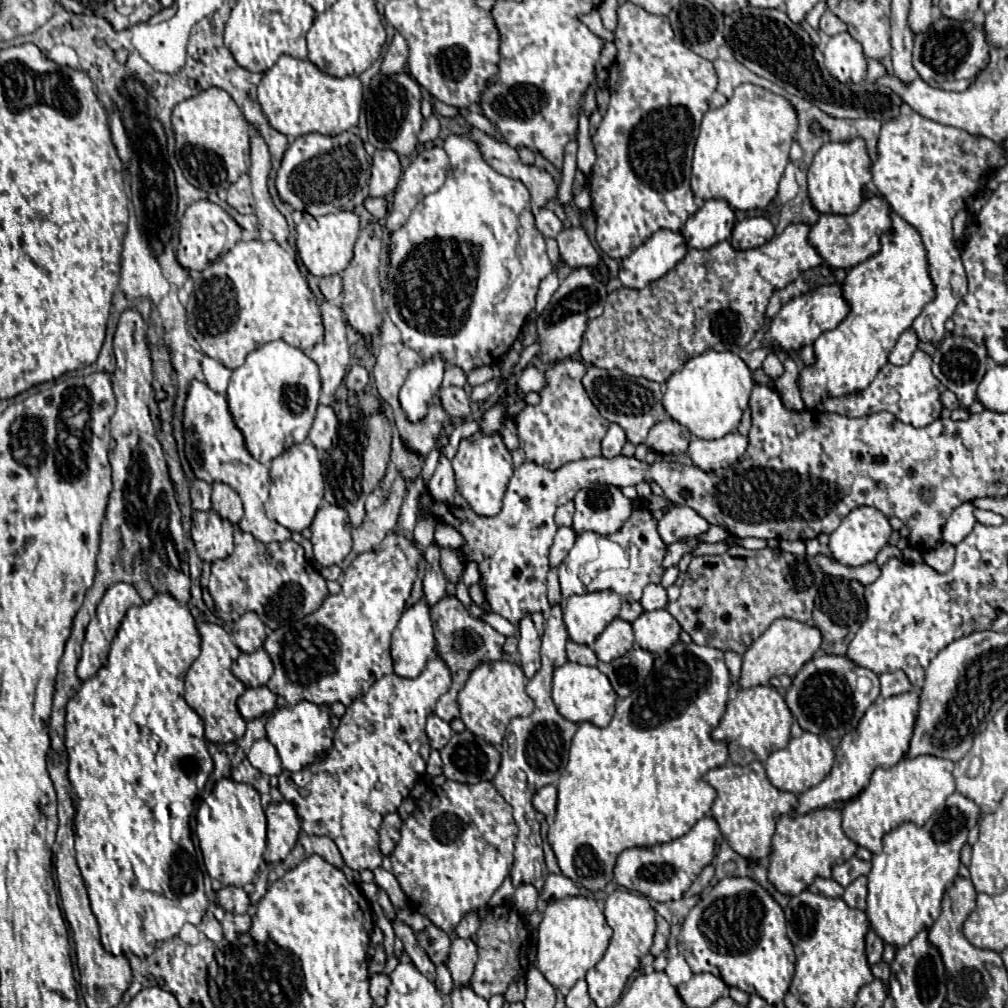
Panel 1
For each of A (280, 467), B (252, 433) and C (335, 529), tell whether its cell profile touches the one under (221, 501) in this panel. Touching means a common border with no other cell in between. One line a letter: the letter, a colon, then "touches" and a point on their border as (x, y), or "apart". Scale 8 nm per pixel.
A: apart
B: apart
C: apart

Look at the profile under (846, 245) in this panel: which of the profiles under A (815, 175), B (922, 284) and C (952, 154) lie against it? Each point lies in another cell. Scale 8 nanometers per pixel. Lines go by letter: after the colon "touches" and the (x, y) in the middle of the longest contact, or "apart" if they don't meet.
A: touches (846, 214)
B: touches (880, 243)
C: touches (885, 198)

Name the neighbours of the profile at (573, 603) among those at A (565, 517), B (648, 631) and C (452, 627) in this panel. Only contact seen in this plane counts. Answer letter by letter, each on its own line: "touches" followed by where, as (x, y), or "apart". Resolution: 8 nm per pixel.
A: apart
B: apart
C: apart

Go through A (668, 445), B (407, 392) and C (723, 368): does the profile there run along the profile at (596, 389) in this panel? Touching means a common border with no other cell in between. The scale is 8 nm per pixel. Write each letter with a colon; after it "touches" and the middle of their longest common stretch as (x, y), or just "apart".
A: touches (653, 427)
B: apart
C: touches (662, 402)

